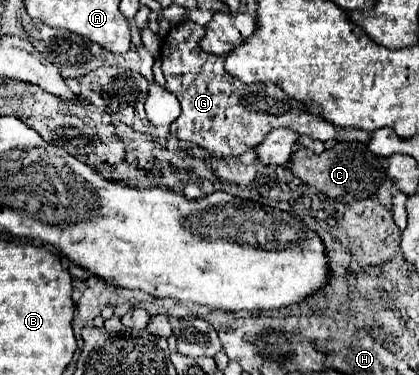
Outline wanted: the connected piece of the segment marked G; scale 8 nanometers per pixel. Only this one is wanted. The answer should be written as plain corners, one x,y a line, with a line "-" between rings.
193,22
177,24
169,30
161,44
161,60
165,74
165,90
175,94
181,102
181,116
171,124
179,140
187,140
205,148
217,158
239,156
245,150
257,148
261,140
275,128
289,128
297,134
307,134
321,142
363,142
367,144
369,132
357,128
333,128
325,124
319,116
311,116
303,104
289,100
281,88
273,82
269,84
245,84
235,76
229,76
223,68
223,58
215,54
201,52
197,40
203,36
203,26

